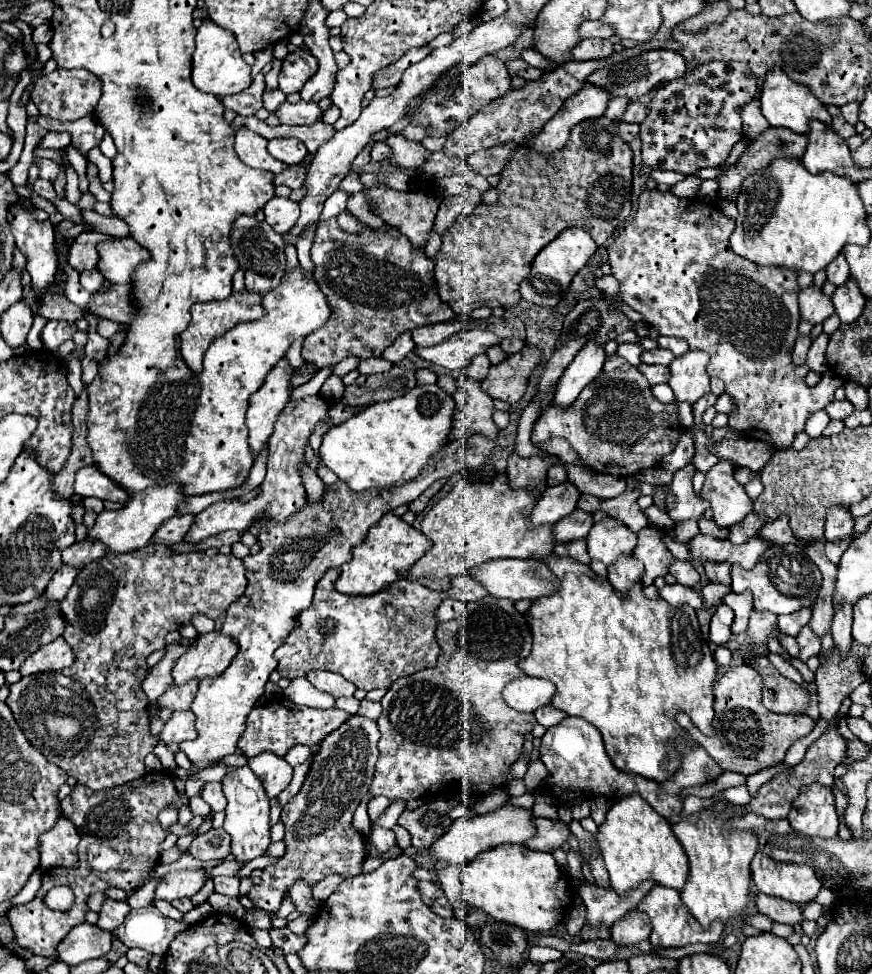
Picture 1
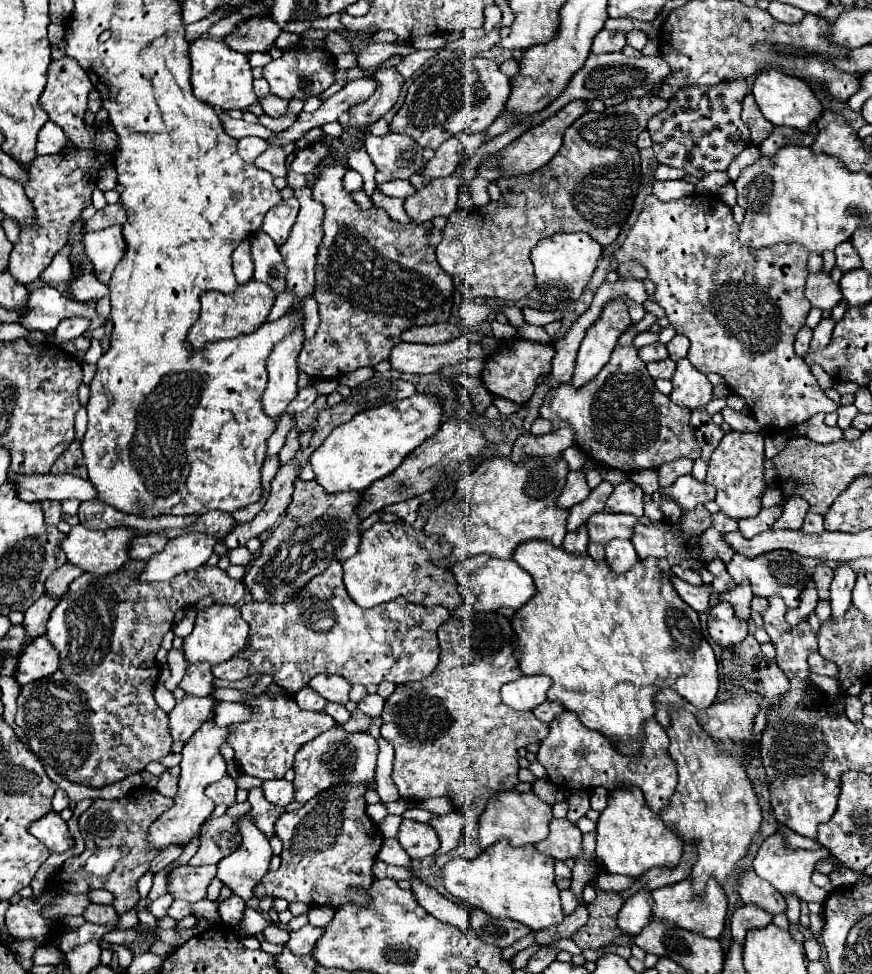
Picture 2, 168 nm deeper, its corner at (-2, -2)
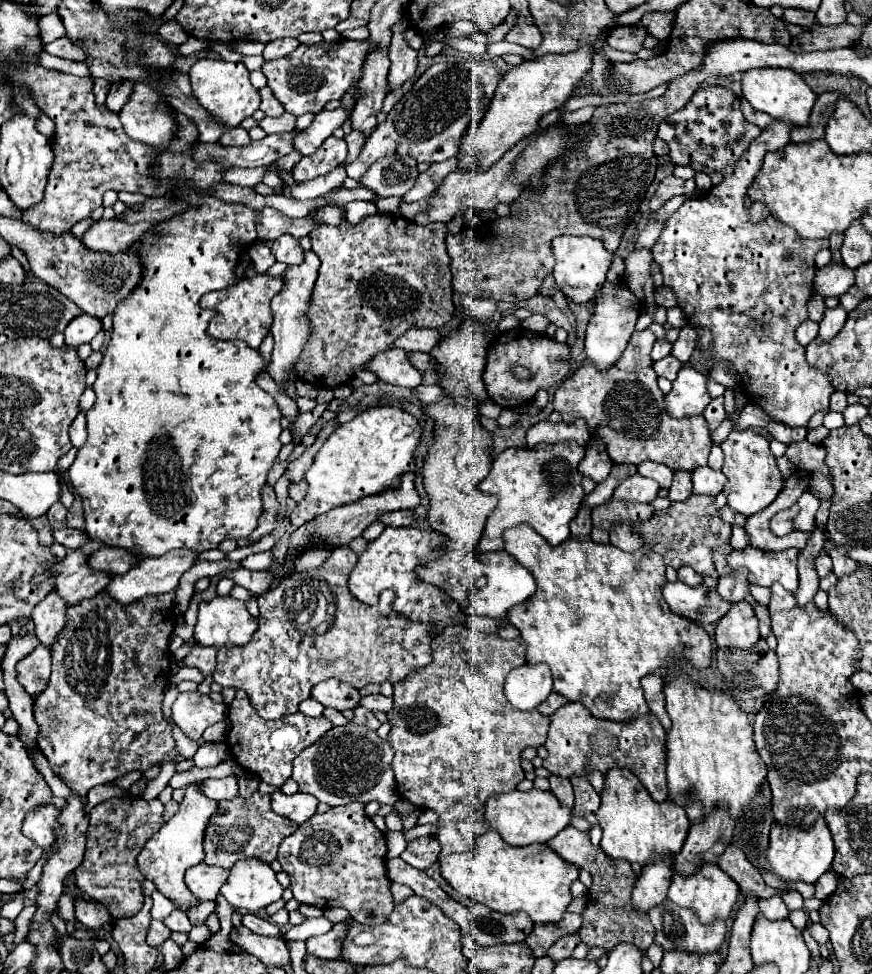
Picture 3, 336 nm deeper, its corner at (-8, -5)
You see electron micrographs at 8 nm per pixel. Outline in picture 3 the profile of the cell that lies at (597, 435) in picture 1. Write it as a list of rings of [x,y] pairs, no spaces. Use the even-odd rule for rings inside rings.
[[[634,331],[626,351],[608,371],[598,371],[592,363],[584,361],[584,365],[556,389],[552,405],[554,411],[562,415],[564,423],[584,419],[590,435],[604,441],[610,459],[618,465],[656,461],[672,471],[694,471],[708,463],[708,453],[712,449],[708,425],[702,415],[682,419],[668,415],[664,393],[658,389],[658,377],[654,375],[650,359],[654,341],[656,337],[652,331]]]

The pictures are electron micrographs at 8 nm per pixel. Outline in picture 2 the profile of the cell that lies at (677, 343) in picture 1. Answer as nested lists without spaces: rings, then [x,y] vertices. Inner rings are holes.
[[[676,334],[670,342],[668,342],[668,354],[674,362],[682,360],[686,354],[688,354],[688,348],[690,348],[690,340],[684,338],[682,334]]]

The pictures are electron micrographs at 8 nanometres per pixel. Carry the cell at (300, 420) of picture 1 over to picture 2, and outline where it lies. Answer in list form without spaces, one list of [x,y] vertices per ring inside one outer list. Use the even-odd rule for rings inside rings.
[[[190,532],[170,540],[160,554],[154,554],[142,574],[138,576],[140,582],[160,582],[170,580],[176,574],[194,570],[212,556],[214,544],[220,542],[216,536],[206,536],[198,532]]]

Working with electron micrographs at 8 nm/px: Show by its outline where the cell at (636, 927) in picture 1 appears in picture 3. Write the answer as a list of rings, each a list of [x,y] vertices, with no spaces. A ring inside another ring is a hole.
[[[658,859],[642,869],[642,875],[636,881],[632,891],[632,905],[636,911],[648,913],[652,907],[660,905],[666,899],[666,891],[672,879],[672,859]]]

